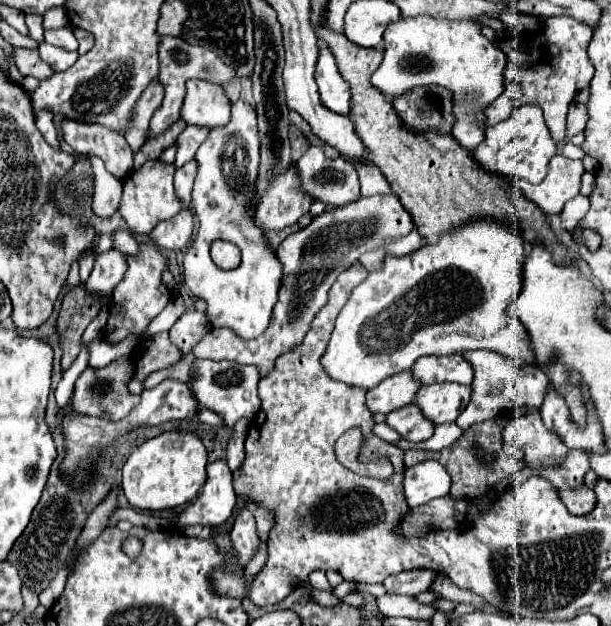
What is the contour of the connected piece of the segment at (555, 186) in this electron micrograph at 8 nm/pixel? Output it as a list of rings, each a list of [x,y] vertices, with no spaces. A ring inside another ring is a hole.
[[[554,156],[542,184],[534,186],[526,180],[516,180],[514,188],[532,200],[544,214],[560,214],[564,204],[580,192],[580,176],[584,174],[582,160]]]

